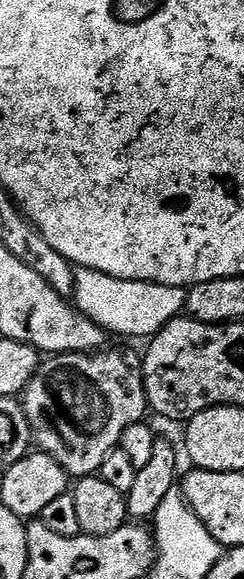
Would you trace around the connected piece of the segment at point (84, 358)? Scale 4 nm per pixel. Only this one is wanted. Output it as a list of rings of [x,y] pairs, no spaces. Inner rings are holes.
[[[111,349],[49,356],[22,394],[39,452],[52,457],[76,479],[99,474],[102,459],[119,446],[122,431],[145,420],[149,412],[141,354]]]

